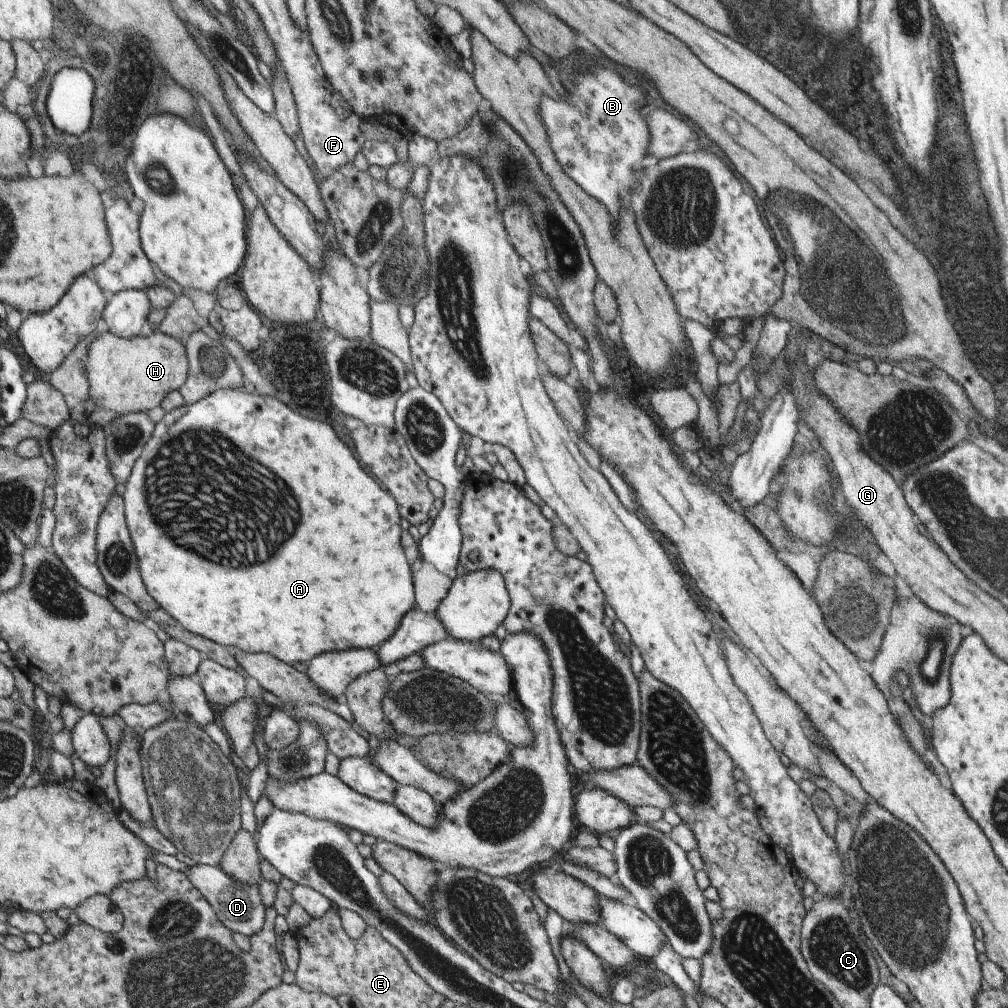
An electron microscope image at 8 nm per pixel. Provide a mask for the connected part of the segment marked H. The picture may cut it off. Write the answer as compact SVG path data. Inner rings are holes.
M104 328L87 346L84 369L88 382L88 397L95 404L95 412L113 411L116 416L143 413L155 406L172 390L185 382L188 364L184 346L178 339L159 330L149 336L129 338L115 336Z

